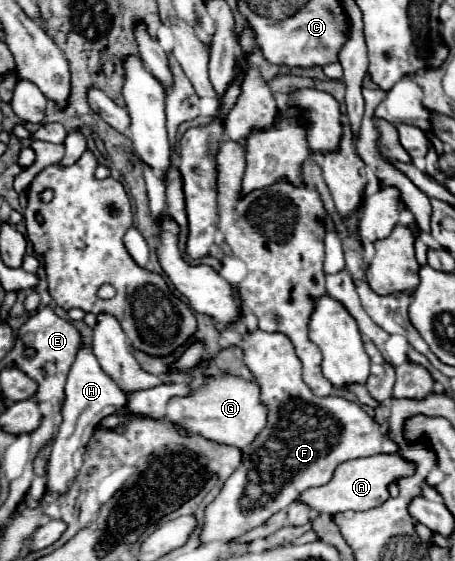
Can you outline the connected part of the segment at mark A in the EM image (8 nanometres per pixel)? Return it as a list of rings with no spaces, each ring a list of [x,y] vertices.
[[[396,453],[358,457],[358,459],[338,465],[330,483],[304,491],[300,495],[300,501],[308,503],[312,509],[316,509],[320,513],[330,513],[330,515],[336,515],[342,511],[368,511],[372,507],[382,505],[390,497],[390,493],[388,493],[390,483],[394,483],[402,477],[414,475],[414,469],[416,469],[414,461],[408,461]]]

